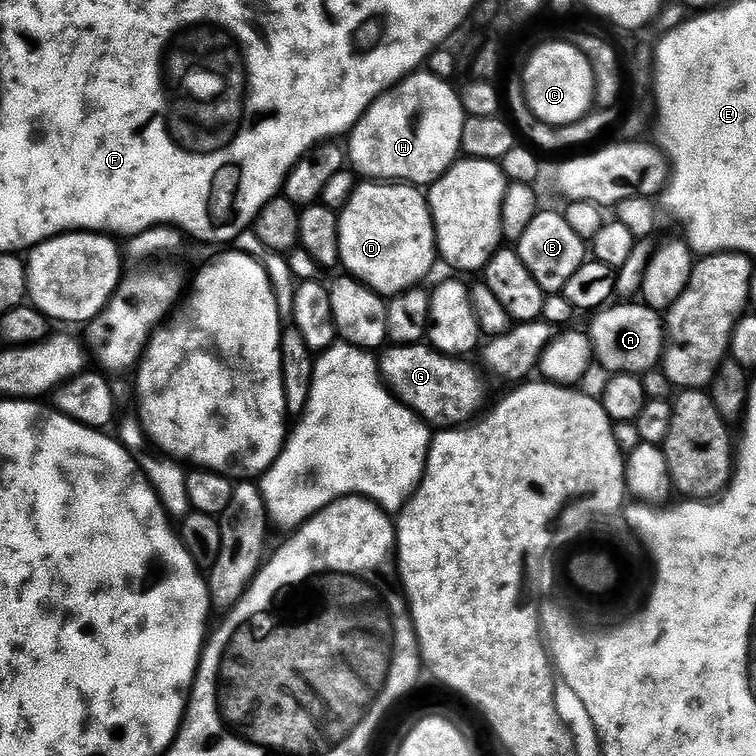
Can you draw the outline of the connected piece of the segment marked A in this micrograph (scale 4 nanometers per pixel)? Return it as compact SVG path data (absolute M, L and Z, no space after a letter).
M616 302L611 306L599 309L591 317L591 320L592 355L597 365L599 366L600 364L606 370L605 373L611 375L630 373L632 375L643 376L645 373L657 369L661 365L666 347L666 324L657 309L649 308L643 302Z

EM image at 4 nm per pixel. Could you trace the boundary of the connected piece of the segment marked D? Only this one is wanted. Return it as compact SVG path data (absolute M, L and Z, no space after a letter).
M360 182L357 183L354 194L346 201L343 208L339 209L340 217L340 264L343 271L349 276L355 276L357 280L370 290L374 290L385 298L391 298L409 292L412 288L419 288L425 282L424 279L432 272L432 267L438 264L438 253L436 251L436 227L432 221L432 211L428 209L428 197L419 187L411 184L401 184L399 182Z

